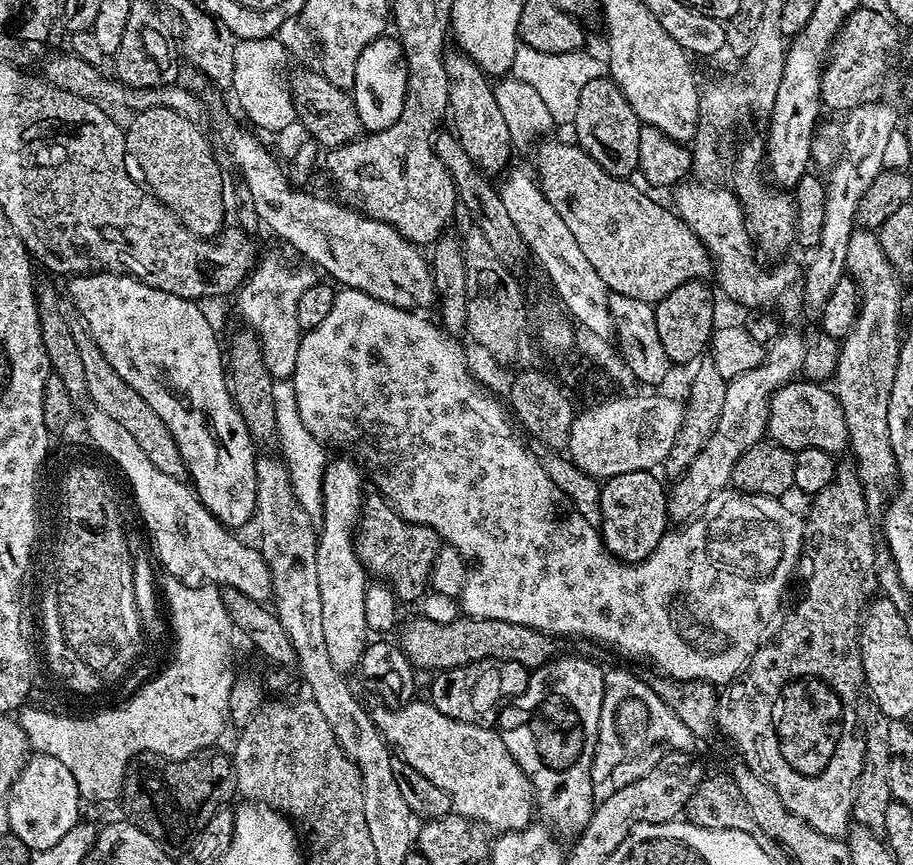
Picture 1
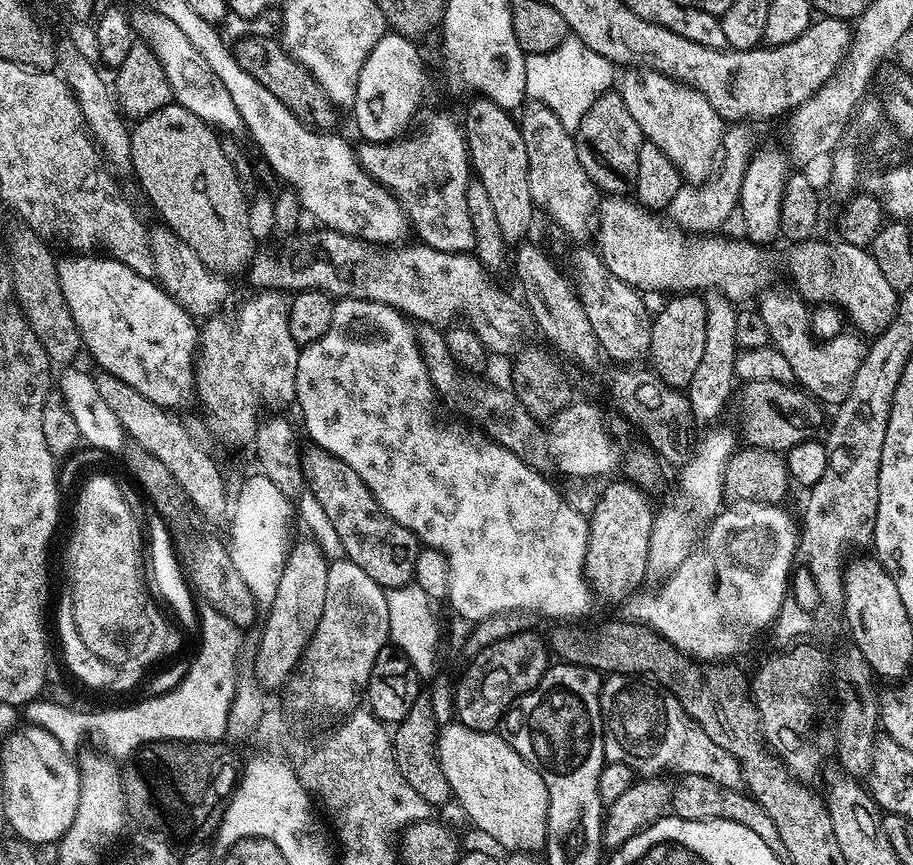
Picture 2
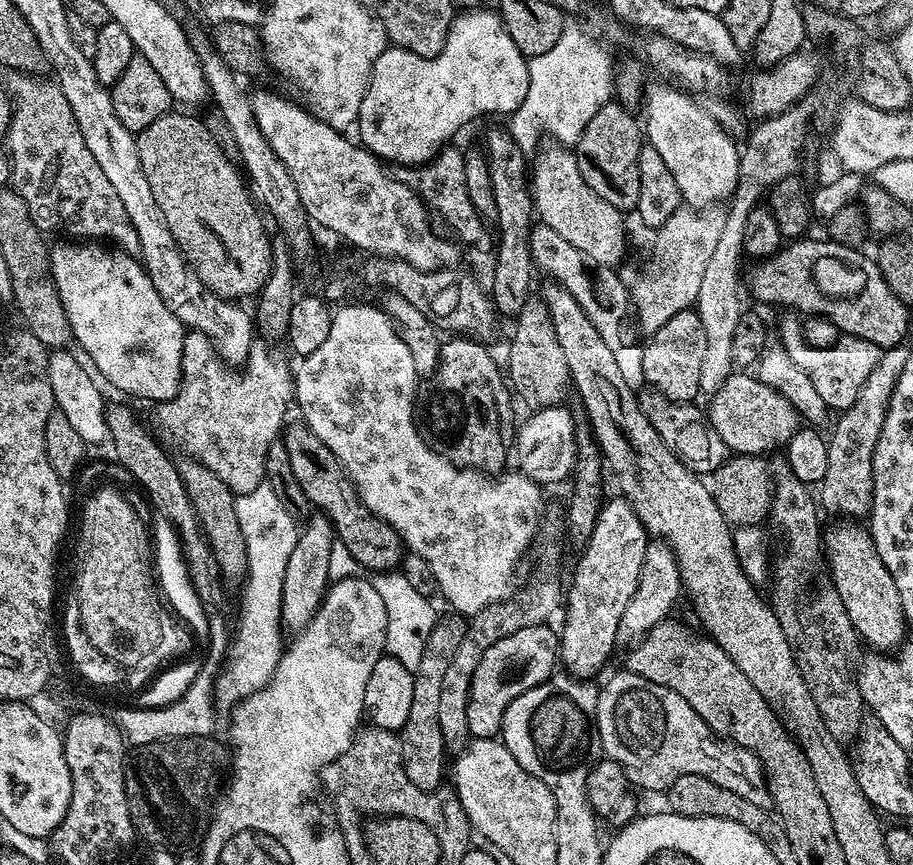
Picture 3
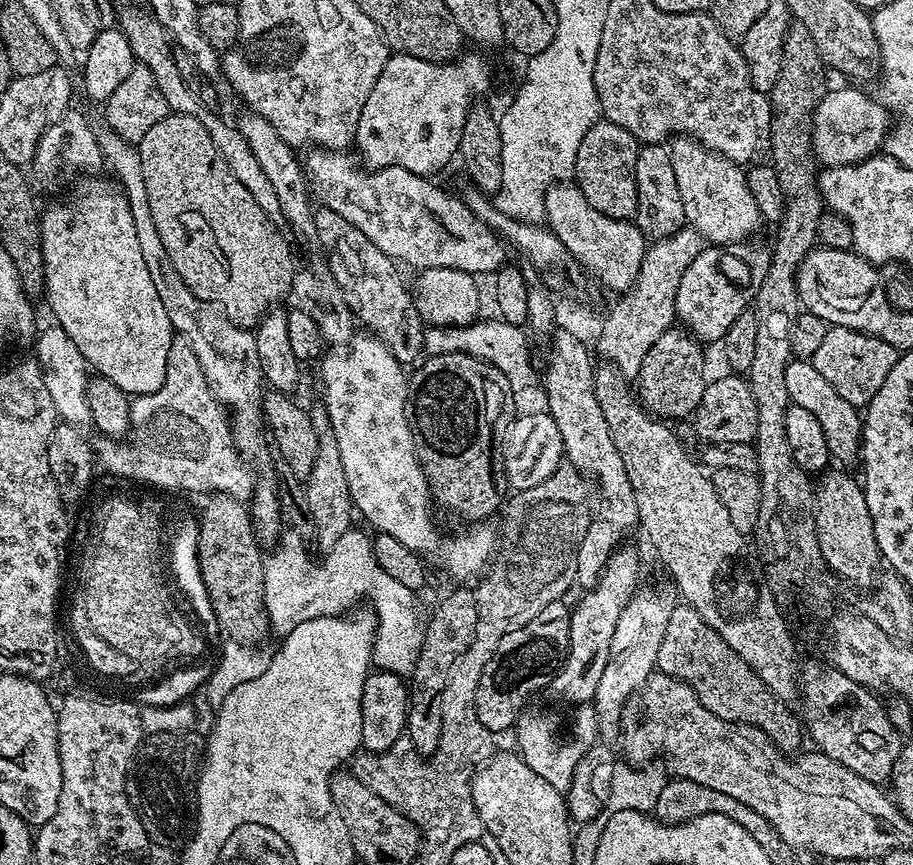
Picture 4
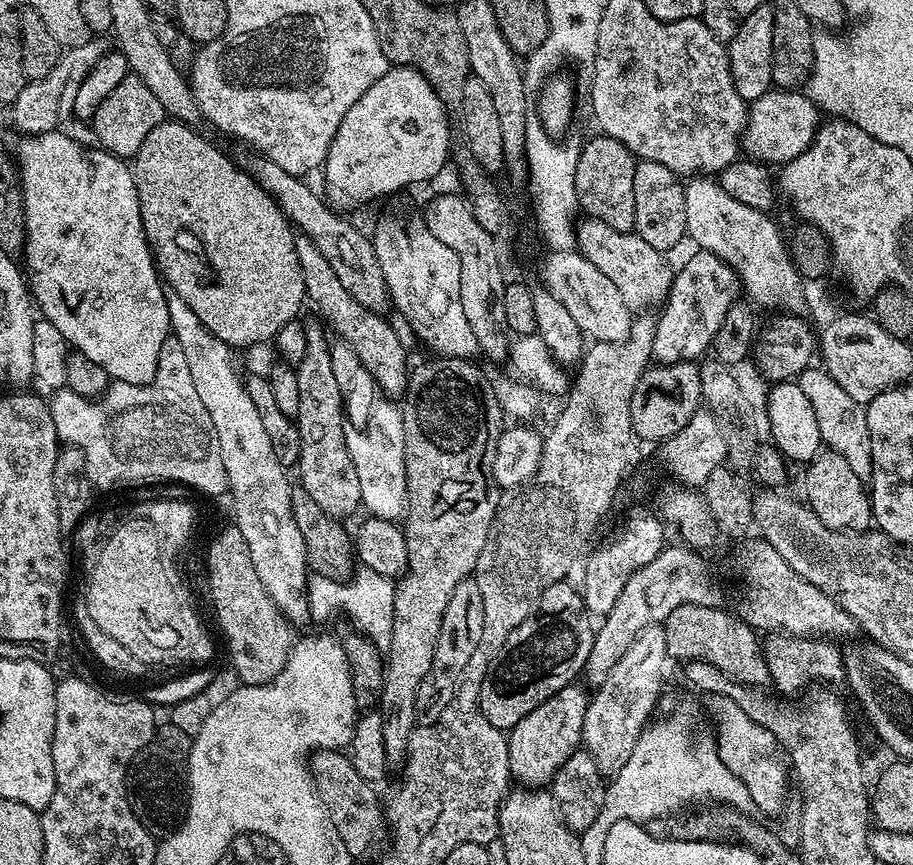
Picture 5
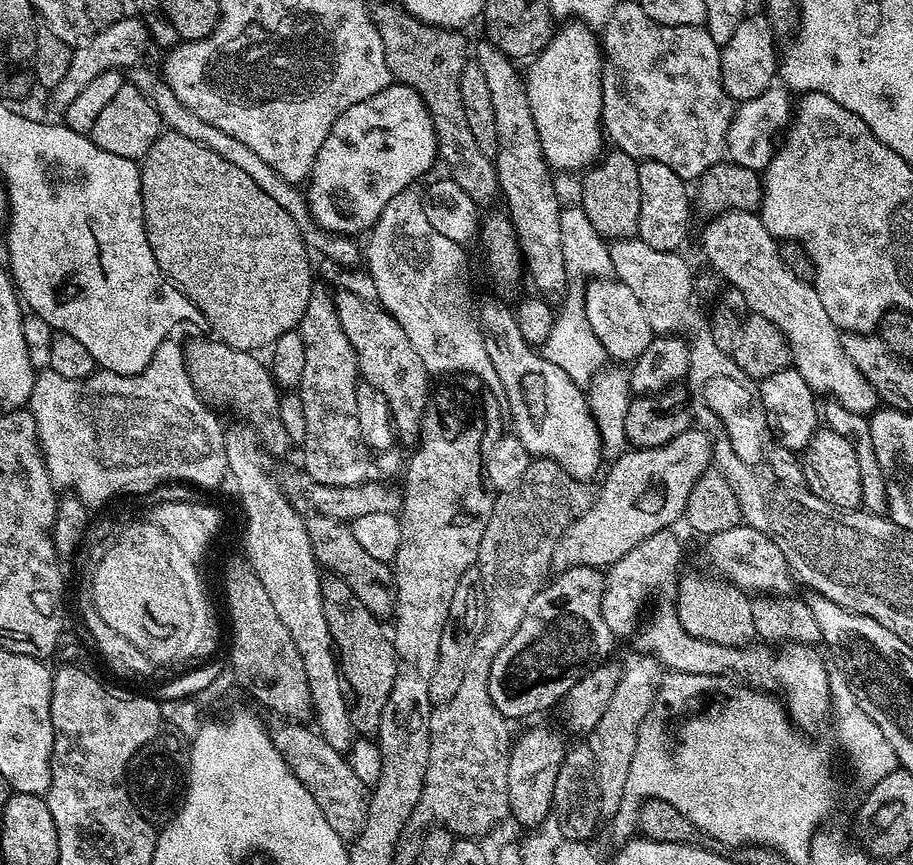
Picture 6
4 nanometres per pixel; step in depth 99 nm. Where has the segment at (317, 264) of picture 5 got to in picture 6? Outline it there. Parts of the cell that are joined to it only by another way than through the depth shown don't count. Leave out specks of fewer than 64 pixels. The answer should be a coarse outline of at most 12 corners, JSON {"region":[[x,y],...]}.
{"region":[[335,293],[360,376],[415,441],[430,373],[379,303]]}

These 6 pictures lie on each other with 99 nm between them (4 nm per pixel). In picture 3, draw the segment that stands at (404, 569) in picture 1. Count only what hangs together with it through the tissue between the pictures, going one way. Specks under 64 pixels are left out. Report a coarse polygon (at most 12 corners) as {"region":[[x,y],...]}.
{"region":[[307,424],[282,443],[309,505],[372,574],[399,569],[404,539],[365,508]]}

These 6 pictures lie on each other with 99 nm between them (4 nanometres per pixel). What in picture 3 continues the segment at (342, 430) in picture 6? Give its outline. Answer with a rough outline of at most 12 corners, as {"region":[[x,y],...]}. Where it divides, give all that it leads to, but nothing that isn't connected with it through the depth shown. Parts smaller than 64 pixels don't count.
{"region":[[307,517],[286,562],[281,625],[303,632],[330,587],[332,521]]}

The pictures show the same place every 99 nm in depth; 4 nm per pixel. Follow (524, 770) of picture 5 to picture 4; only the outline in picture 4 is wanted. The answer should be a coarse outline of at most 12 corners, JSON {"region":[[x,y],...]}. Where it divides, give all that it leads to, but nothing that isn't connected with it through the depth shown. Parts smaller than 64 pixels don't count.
{"region":[[621,546],[571,609],[568,653],[550,681],[592,704],[614,626],[636,595],[640,556]]}

